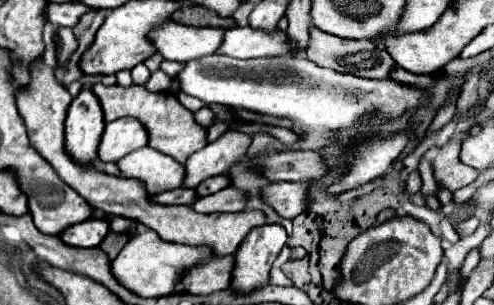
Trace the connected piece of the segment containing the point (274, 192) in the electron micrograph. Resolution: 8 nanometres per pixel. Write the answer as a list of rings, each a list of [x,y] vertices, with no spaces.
[[[273,182],[265,188],[265,198],[283,218],[295,218],[309,204],[309,186],[301,182]]]

